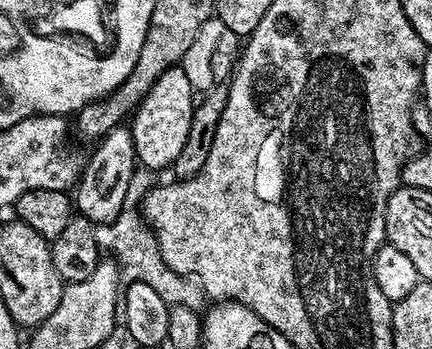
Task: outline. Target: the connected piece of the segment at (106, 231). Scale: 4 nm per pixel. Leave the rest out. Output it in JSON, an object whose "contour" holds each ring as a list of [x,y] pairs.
{"contour":[[[137,166],[135,168],[125,193],[125,199],[122,206],[123,211],[118,214],[117,218],[115,218],[112,223],[95,226],[96,242],[98,242],[102,251],[107,252],[107,250],[112,250],[113,253],[111,254],[115,255],[116,261],[121,265],[120,277],[122,279],[131,280],[139,277],[140,280],[151,286],[153,290],[156,290],[157,294],[159,294],[169,306],[173,304],[185,305],[188,306],[189,309],[193,309],[194,312],[200,313],[206,309],[209,298],[204,293],[204,287],[202,285],[201,278],[196,276],[194,273],[183,277],[172,270],[172,268],[165,263],[164,259],[161,258],[159,243],[157,243],[155,240],[154,233],[151,232],[150,229],[144,228],[145,221],[142,217],[142,213],[140,212],[140,208],[142,207],[142,202],[148,193],[150,193],[152,189],[158,185],[159,178],[157,178],[157,176],[158,173],[152,168],[145,168],[142,166]]]}

